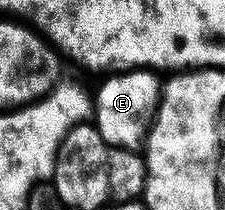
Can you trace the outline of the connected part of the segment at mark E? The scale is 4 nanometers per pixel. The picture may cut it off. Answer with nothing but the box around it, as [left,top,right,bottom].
[94,69,160,149]

